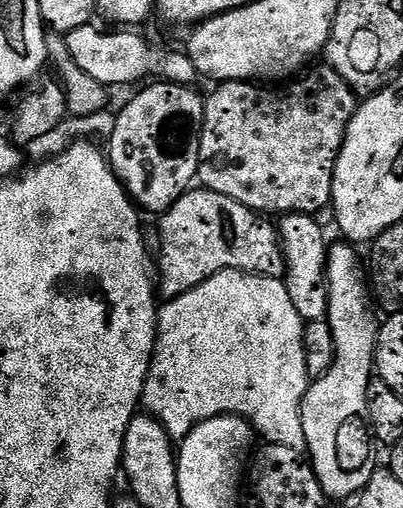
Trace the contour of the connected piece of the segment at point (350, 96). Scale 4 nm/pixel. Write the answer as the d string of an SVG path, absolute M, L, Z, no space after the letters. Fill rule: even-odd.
M329 66L314 68L307 74L303 80L298 80L295 84L290 84L287 88L278 88L282 86L263 86L258 82L247 82L245 80L228 80L217 85L218 88L211 96L205 97L206 109L204 110L204 122L202 123L202 137L200 138L200 162L198 163L197 183L201 187L207 188L210 192L224 194L244 206L248 206L253 212L259 214L289 214L299 212L305 216L314 216L331 207L334 198L334 171L338 155L342 149L342 143L346 137L346 131L354 123L354 114L358 111L359 101L356 99L356 93L350 87L336 70Z

